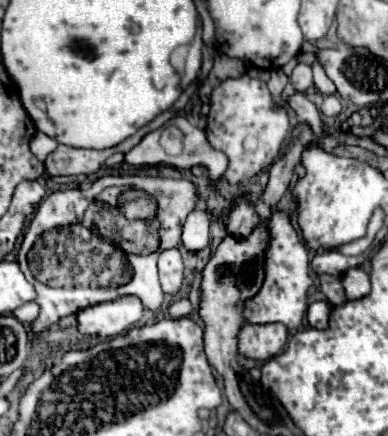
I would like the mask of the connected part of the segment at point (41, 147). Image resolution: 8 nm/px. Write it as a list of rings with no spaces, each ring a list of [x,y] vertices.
[[[37,132],[35,138],[31,140],[31,152],[33,152],[39,160],[45,160],[45,156],[47,156],[49,152],[53,152],[55,148],[57,148],[57,142],[55,142],[53,138],[45,136],[43,132]]]

